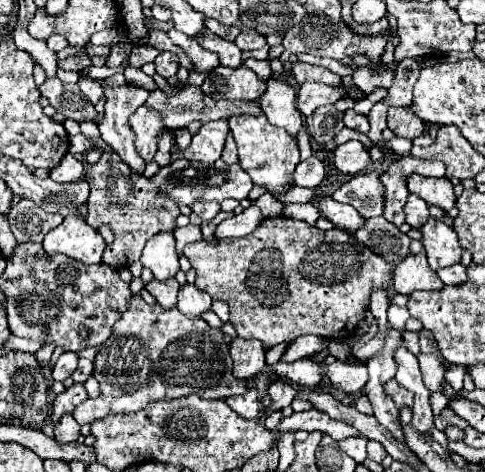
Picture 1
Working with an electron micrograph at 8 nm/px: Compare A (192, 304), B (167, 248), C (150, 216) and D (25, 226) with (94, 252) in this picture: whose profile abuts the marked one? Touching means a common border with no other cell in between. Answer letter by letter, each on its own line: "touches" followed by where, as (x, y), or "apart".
A: apart
B: apart
C: touches (88, 224)
D: touches (53, 229)

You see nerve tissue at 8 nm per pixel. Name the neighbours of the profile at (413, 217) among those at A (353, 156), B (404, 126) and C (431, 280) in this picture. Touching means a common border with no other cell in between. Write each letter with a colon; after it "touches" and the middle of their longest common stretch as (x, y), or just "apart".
A: apart
B: apart
C: apart

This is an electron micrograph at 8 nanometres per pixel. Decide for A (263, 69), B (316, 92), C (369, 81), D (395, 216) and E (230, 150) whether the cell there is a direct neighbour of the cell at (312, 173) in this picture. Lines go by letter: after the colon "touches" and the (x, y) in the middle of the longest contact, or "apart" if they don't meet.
A: apart
B: apart
C: apart
D: apart
E: apart

